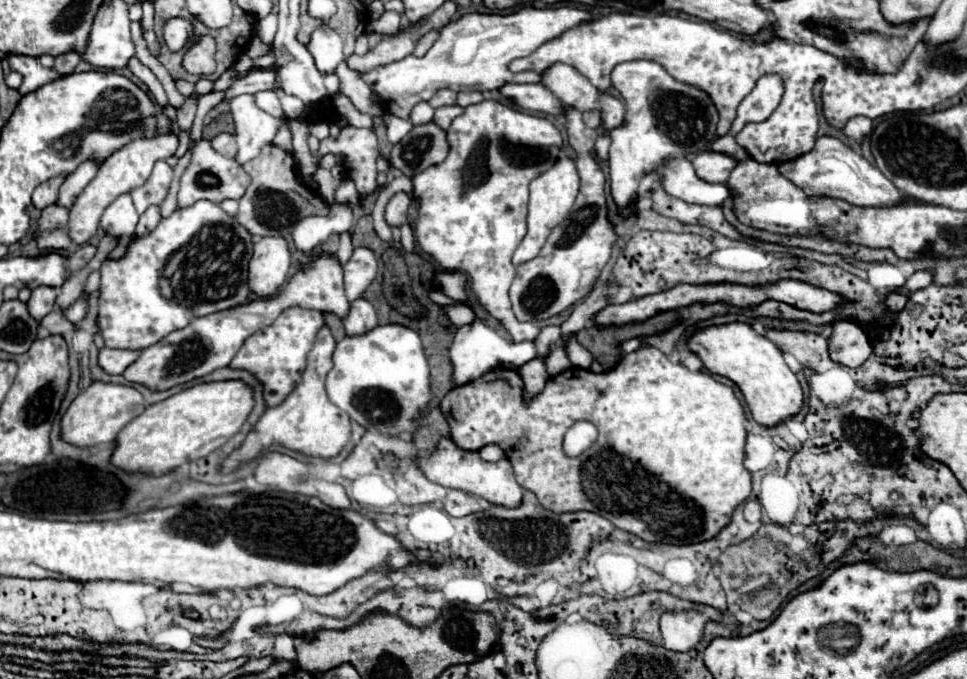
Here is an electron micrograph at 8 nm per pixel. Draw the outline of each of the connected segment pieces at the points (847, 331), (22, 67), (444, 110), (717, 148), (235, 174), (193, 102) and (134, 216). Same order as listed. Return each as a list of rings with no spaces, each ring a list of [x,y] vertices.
[[[839,320],[833,324],[829,338],[829,354],[835,362],[857,368],[873,352],[873,342],[859,320]]]
[[[9,54],[7,62],[11,70],[17,70],[23,76],[23,84],[19,86],[21,94],[29,94],[37,88],[41,88],[47,82],[57,80],[57,72],[53,68],[43,68],[39,58],[33,56],[19,56],[19,54]]]
[[[455,104],[455,106],[441,106],[441,108],[435,110],[435,118],[433,118],[433,122],[447,130],[449,124],[451,124],[459,114],[463,114],[463,108],[457,106],[457,104]]]
[[[731,132],[727,136],[721,136],[717,138],[713,144],[711,144],[711,150],[713,152],[721,152],[721,154],[727,154],[731,158],[735,158],[737,162],[745,162],[749,158],[749,154],[735,142],[735,138],[731,136]]]
[[[203,138],[197,142],[189,142],[189,150],[191,150],[191,164],[181,176],[181,186],[177,194],[181,208],[195,204],[197,200],[221,202],[225,198],[241,198],[245,194],[245,188],[249,186],[249,174],[233,158],[225,158],[219,152],[215,152],[211,142]]]
[[[187,96],[183,106],[177,108],[177,124],[179,124],[181,132],[191,132],[195,112],[197,112],[197,98],[195,96]]]
[[[121,194],[113,204],[107,206],[107,210],[101,216],[101,228],[117,238],[133,234],[137,222],[139,222],[139,214],[135,212],[129,194]]]

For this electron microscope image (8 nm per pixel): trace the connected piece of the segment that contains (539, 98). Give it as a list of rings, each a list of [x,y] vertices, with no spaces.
[[[505,84],[501,94],[511,98],[519,108],[531,112],[545,112],[563,116],[565,106],[557,96],[553,96],[543,84]]]

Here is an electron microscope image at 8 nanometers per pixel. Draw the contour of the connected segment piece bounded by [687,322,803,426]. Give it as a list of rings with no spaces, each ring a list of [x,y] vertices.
[[[729,322],[701,328],[687,338],[687,346],[699,356],[711,374],[725,376],[737,384],[755,422],[763,426],[775,426],[783,418],[789,418],[801,410],[803,392],[797,376],[785,364],[781,350],[771,340],[757,334],[749,324]]]

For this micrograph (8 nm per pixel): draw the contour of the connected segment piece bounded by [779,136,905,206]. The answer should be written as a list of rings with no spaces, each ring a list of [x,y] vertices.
[[[819,136],[815,148],[805,156],[797,156],[779,168],[779,172],[799,186],[807,196],[827,196],[839,198],[855,206],[893,206],[899,204],[905,194],[901,194],[889,178],[881,174],[871,162],[867,162],[853,148],[845,146],[833,136]]]

